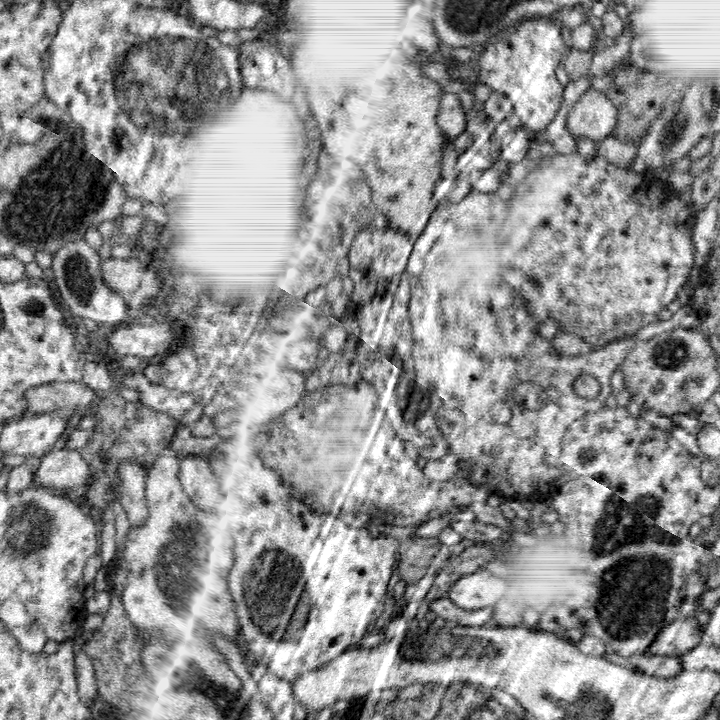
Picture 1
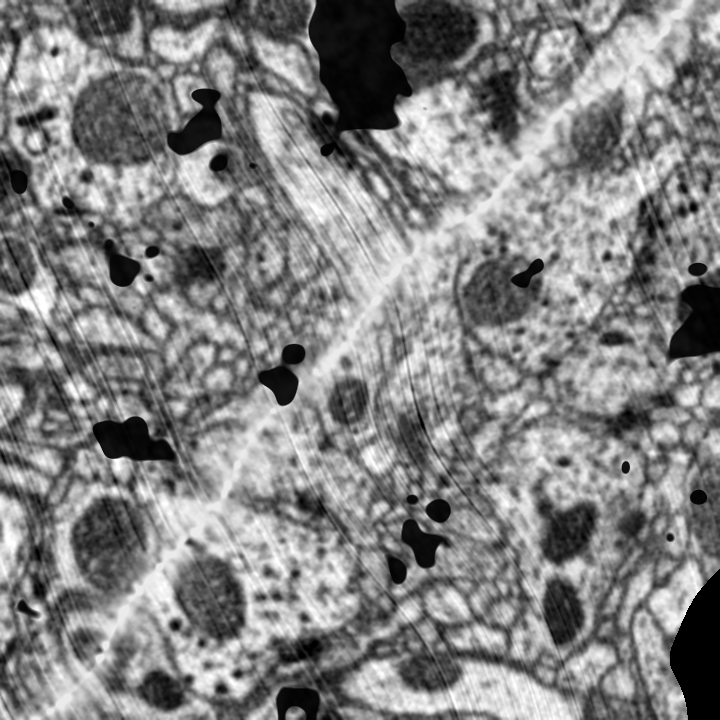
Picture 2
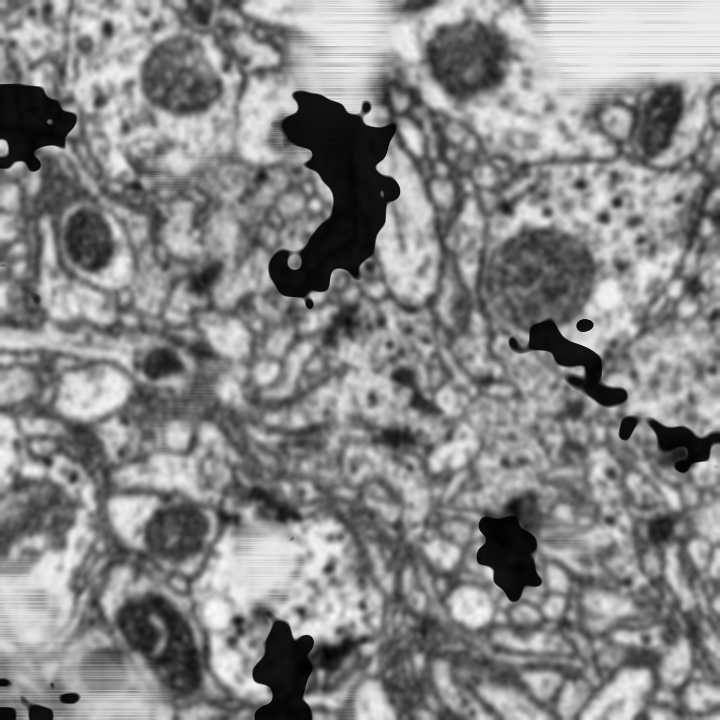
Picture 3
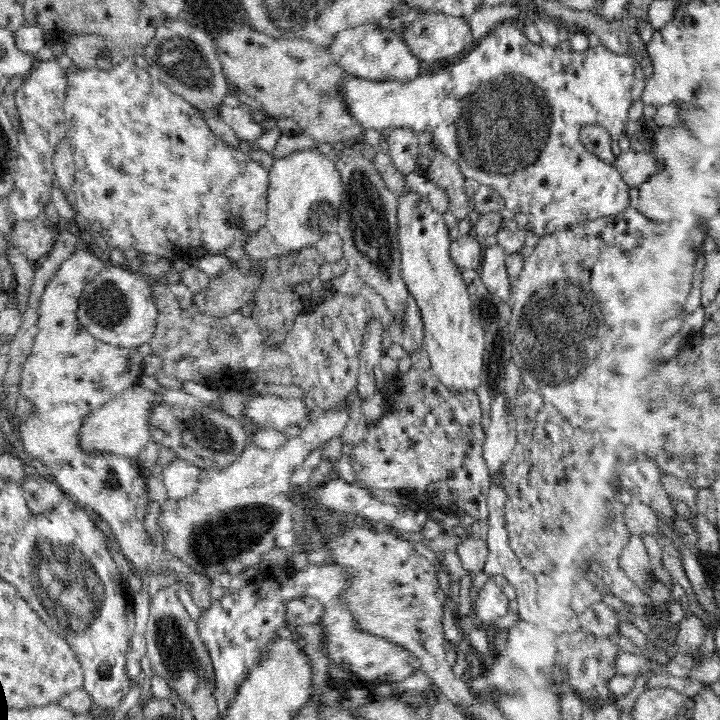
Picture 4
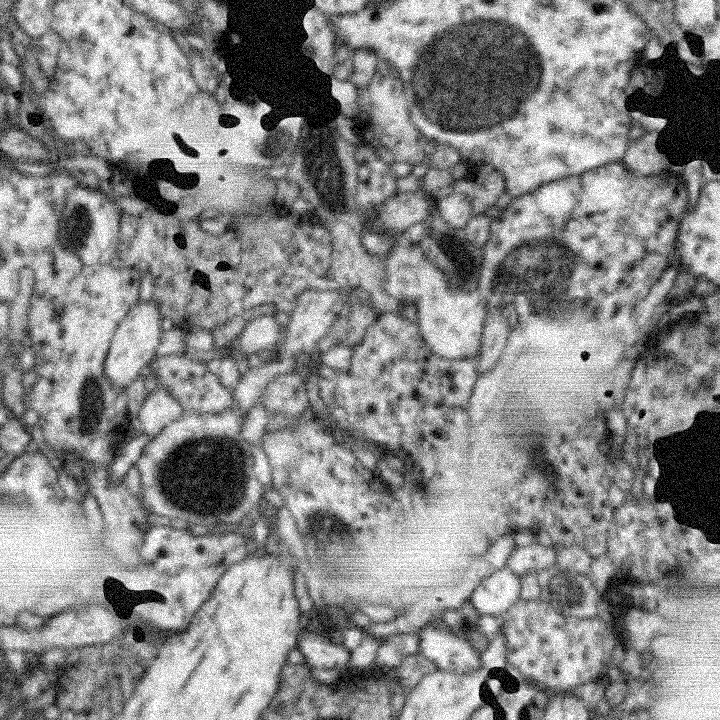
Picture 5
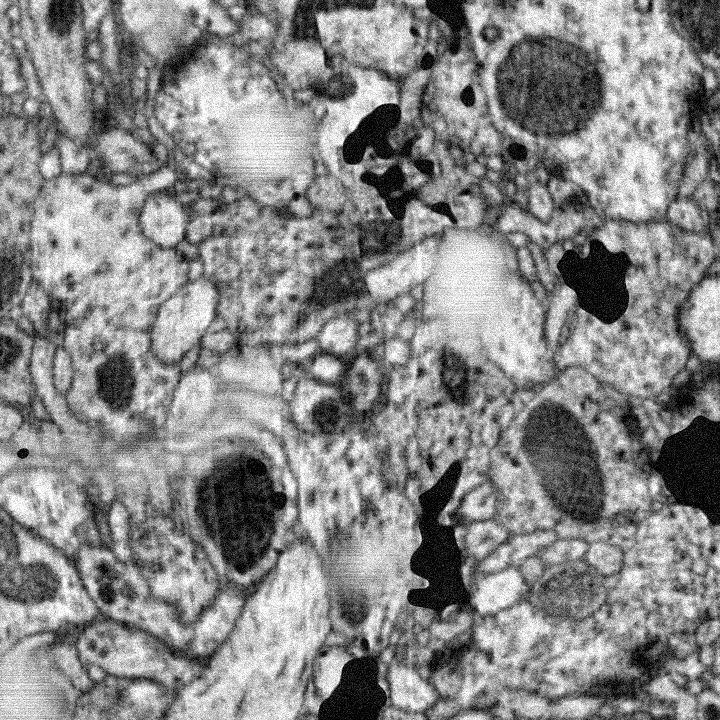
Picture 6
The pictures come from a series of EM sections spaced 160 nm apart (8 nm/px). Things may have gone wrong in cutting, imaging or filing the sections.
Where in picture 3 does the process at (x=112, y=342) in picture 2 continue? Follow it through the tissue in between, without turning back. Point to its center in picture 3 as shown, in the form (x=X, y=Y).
(x=228, y=336)

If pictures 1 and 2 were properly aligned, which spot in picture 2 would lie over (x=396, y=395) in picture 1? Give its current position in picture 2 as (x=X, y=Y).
(x=331, y=393)

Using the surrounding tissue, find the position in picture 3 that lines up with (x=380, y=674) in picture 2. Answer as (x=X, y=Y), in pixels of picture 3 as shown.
(x=391, y=678)

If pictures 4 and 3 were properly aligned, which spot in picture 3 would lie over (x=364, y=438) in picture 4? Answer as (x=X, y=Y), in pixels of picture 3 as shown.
(x=336, y=377)

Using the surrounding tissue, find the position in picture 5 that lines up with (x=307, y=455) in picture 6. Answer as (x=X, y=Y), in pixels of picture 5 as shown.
(x=268, y=438)

